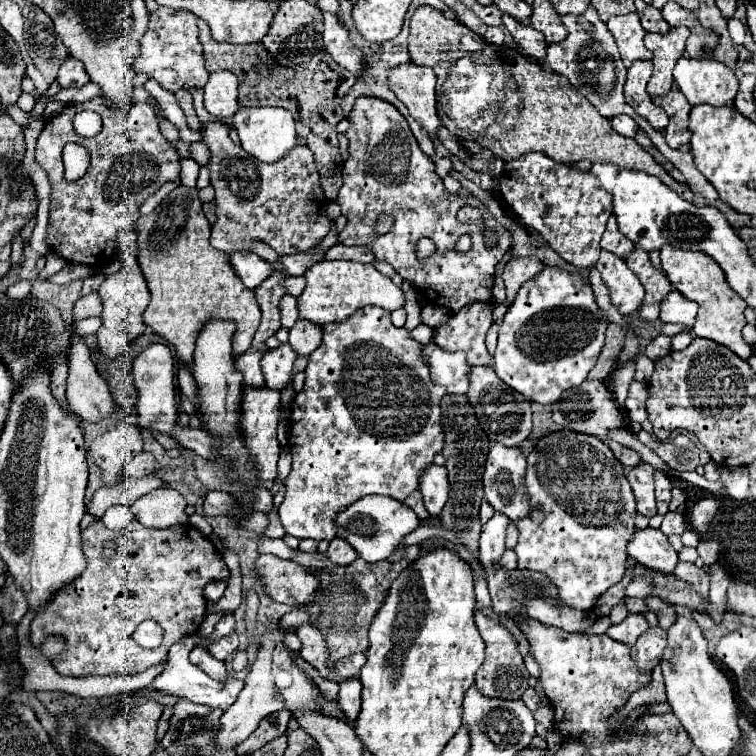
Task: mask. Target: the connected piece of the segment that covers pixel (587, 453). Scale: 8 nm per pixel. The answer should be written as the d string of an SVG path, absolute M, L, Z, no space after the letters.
M558 431L542 437L526 461L524 485L530 495L530 513L526 519L514 521L520 533L518 545L514 547L518 569L544 573L558 587L558 599L564 605L580 611L594 609L600 595L624 577L628 565L626 545L634 535L636 501L622 463L610 453L602 439L572 431Z

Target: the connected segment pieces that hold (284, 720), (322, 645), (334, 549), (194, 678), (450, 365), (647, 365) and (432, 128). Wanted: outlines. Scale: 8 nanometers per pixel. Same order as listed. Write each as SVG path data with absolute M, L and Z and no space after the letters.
M278 711L274 715L268 715L260 721L258 729L246 739L242 741L238 747L236 747L236 753L238 755L250 755L254 753L256 749L260 749L262 745L266 745L268 741L272 741L274 737L282 735L286 731L286 725L290 721L290 713L288 711Z
M300 625L296 629L296 635L302 641L302 651L300 651L302 659L308 661L320 673L322 679L328 679L330 677L328 665L326 665L326 657L328 657L326 649L328 649L328 645L326 645L324 637L312 625Z
M334 539L330 541L330 547L328 547L328 559L332 563L338 563L338 565L350 565L354 559L358 557L358 553L350 547L350 543L346 543L344 539Z
M188 635L188 637L184 637L182 641L178 641L178 643L170 649L170 653L168 653L168 665L166 665L164 673L158 675L158 677L152 681L152 685L146 687L146 691L150 691L150 693L158 691L158 693L164 693L164 695L182 697L182 699L188 699L188 701L192 701L192 703L208 705L208 707L212 707L212 709L216 709L216 707L228 709L228 707L236 701L236 697L238 697L238 693L240 693L240 689L242 689L244 683L242 683L240 679L230 679L228 683L214 681L214 679L210 679L204 671L200 671L196 665L192 665L192 663L188 661L188 649L192 649L192 645L196 645L196 639L198 639L198 635Z
M436 343L424 347L424 357L430 361L430 375L436 385L446 387L450 395L464 395L468 391L470 365L466 365L466 353L442 351Z
M640 355L640 357L636 359L636 373L634 373L634 379L646 383L646 381L650 381L652 371L654 371L654 363L652 363L652 359L648 359L646 355Z
M398 65L388 73L390 91L402 101L410 115L424 127L428 135L436 135L436 127L440 125L436 113L436 75L432 69L410 65Z

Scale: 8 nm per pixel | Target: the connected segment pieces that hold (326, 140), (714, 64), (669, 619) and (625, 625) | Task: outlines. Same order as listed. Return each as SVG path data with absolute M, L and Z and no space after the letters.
M202 19L198 21L198 27L200 27L200 43L204 47L204 57L206 57L206 69L212 73L220 69L232 71L238 77L242 107L276 105L288 111L296 111L292 115L296 119L298 137L314 153L316 165L320 167L322 187L326 197L330 201L336 201L336 193L342 187L342 159L338 149L336 125L344 119L342 97L354 87L358 77L340 67L326 51L316 53L310 63L298 67L282 67L270 57L270 53L266 53L262 43L250 43L250 45L218 43L210 35L210 29Z
M682 57L674 67L674 81L690 105L732 105L738 91L734 71L714 59Z
M648 597L646 603L648 603L650 611L654 611L658 615L660 627L664 627L664 629L668 629L674 623L674 617L678 617L676 605L670 605L668 601L660 601L660 597Z
M628 615L620 625L614 625L606 631L606 635L614 641L626 643L626 645L634 645L638 641L638 637L648 629L648 621L644 619L644 615Z

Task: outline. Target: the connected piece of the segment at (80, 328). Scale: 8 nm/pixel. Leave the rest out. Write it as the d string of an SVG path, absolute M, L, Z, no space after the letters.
M88 317L88 319L76 321L74 333L78 333L78 335L88 335L88 333L96 333L98 327L100 327L100 317Z

